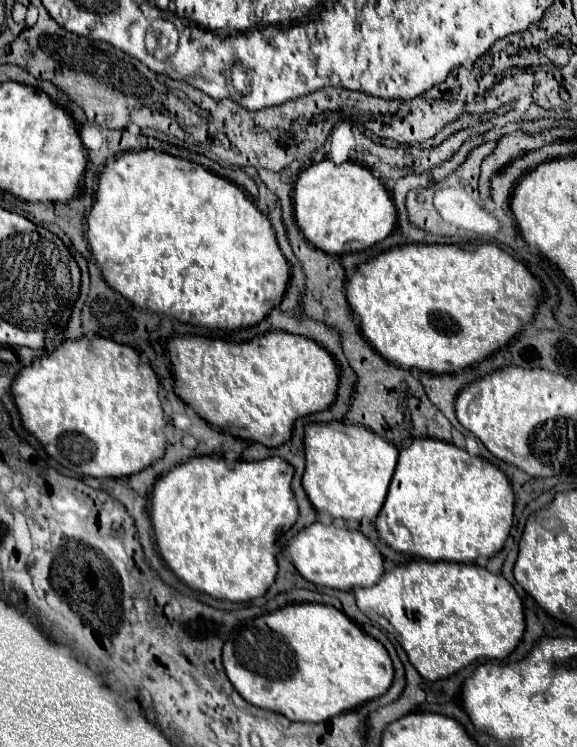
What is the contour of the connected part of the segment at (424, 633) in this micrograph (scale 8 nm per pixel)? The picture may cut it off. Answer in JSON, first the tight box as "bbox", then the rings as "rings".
{"bbox":[353,560,525,682],"rings":[[[413,560],[409,564],[387,570],[385,576],[369,588],[355,588],[353,594],[357,598],[359,610],[389,634],[393,634],[417,672],[425,680],[433,682],[457,674],[477,658],[507,658],[519,646],[525,632],[523,602],[515,588],[501,574],[493,574],[477,564]]]}

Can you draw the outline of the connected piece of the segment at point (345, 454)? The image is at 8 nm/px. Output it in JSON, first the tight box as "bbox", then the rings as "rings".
{"bbox":[303,422,399,520],"rings":[[[329,422],[311,424],[305,428],[305,460],[307,470],[303,474],[303,488],[317,512],[325,512],[335,520],[375,520],[397,466],[399,450],[393,442],[377,436],[373,430],[351,424],[351,422]]]}

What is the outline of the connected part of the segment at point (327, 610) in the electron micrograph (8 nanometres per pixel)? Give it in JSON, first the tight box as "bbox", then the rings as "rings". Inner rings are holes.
{"bbox":[223,602,393,722],"rings":[[[313,602],[287,604],[239,624],[223,646],[223,666],[233,688],[249,704],[283,714],[291,722],[325,722],[381,696],[393,682],[393,664],[383,644],[365,634],[335,606]]]}

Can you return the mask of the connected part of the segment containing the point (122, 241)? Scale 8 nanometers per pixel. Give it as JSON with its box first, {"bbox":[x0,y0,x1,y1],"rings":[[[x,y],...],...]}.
{"bbox":[87,150,291,330],"rings":[[[133,150],[133,152],[127,152],[117,158],[107,160],[107,164],[103,166],[103,170],[99,174],[97,200],[87,216],[87,242],[91,246],[91,252],[97,260],[97,264],[101,266],[101,272],[105,276],[107,284],[111,284],[111,288],[121,292],[123,296],[127,296],[127,300],[131,300],[133,304],[137,304],[145,310],[163,312],[181,322],[205,326],[205,328],[213,328],[213,330],[217,330],[217,328],[219,330],[239,330],[239,328],[249,328],[249,326],[259,324],[275,306],[281,304],[283,294],[289,284],[289,278],[291,278],[291,268],[289,268],[283,252],[279,250],[279,244],[275,240],[275,232],[271,228],[269,218],[259,212],[255,202],[247,198],[247,194],[241,186],[237,186],[235,182],[231,182],[223,176],[217,176],[217,174],[205,170],[203,166],[199,166],[191,160],[177,158],[177,156],[171,156],[165,152],[157,152],[157,150],[139,150],[139,152]]]}

